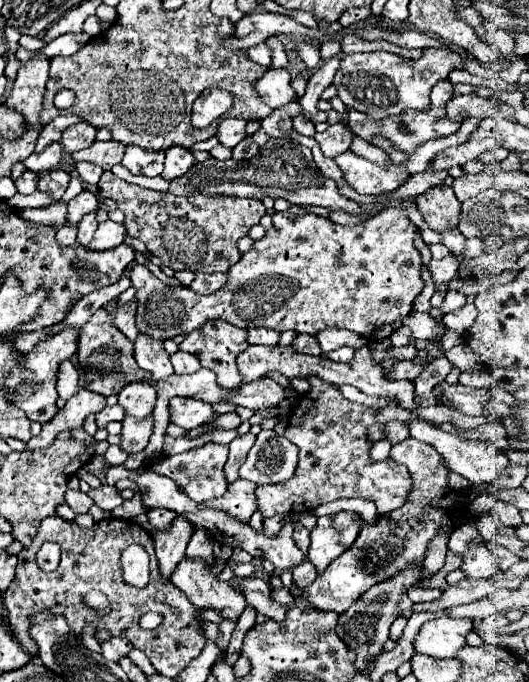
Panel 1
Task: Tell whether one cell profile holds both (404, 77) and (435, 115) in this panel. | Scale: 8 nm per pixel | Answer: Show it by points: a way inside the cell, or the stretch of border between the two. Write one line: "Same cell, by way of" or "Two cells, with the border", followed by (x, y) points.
Two cells, with the border (362, 112), (375, 119), (380, 119), (401, 114), (407, 109), (419, 111), (428, 109), (433, 87), (440, 80), (448, 78)

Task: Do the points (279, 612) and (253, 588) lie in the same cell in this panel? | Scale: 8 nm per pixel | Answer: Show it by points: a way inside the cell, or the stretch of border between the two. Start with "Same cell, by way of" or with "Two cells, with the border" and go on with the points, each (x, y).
Same cell, by way of (251, 595), (247, 589)

